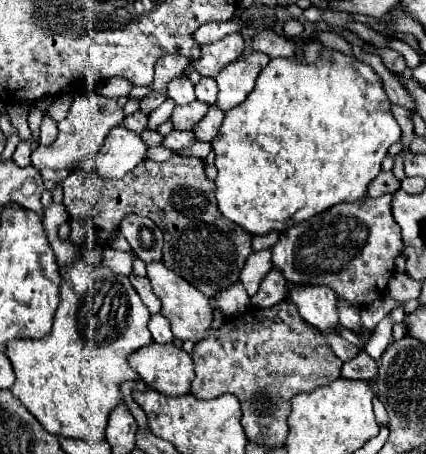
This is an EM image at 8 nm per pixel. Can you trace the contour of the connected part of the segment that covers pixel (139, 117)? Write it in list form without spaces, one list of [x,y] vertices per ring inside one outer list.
[[[134,112],[132,116],[126,116],[126,124],[122,124],[122,126],[126,126],[128,130],[134,130],[134,132],[144,132],[146,128],[148,128],[148,114],[144,114],[144,112]]]

